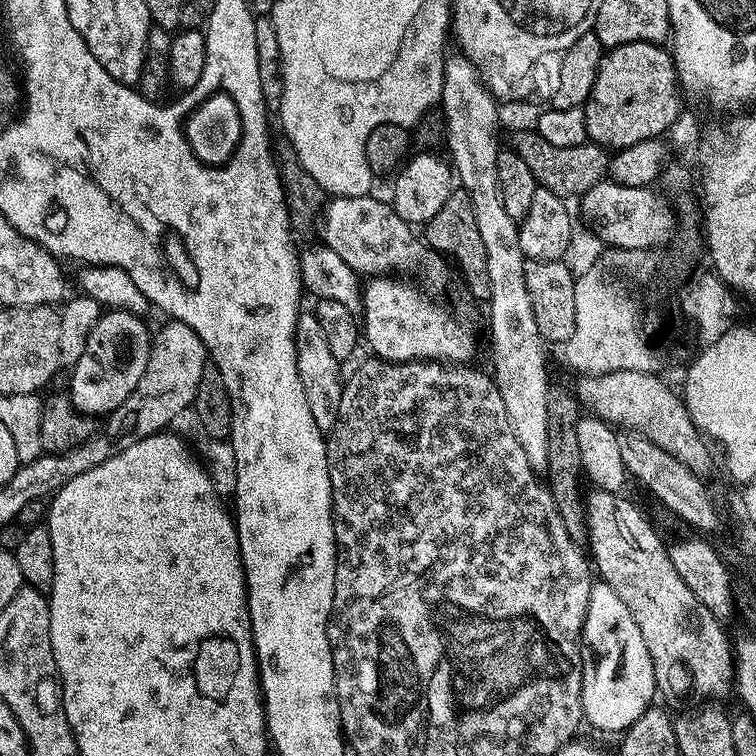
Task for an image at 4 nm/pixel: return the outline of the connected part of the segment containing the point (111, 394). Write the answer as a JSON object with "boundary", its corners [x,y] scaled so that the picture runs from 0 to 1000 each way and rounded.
{"boundary":[[[143,410],[134,417],[131,426],[119,437],[119,447],[114,447],[116,462],[94,483],[95,515],[93,522],[106,545],[118,548],[144,548],[153,538],[172,526],[175,519],[188,504],[192,483],[175,471],[153,471],[152,460],[171,460],[180,466],[184,460],[193,463],[202,459],[202,446],[196,446],[196,434],[187,419],[176,413],[163,410]]]}

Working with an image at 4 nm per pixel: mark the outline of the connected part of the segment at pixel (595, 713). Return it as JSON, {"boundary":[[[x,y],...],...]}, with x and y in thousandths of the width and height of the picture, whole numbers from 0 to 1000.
{"boundary":[[[798,770],[784,771],[770,837],[770,864],[775,868],[775,894],[770,897],[767,934],[770,947],[799,968],[824,970],[825,964],[853,942],[869,919],[868,893],[833,807],[823,802],[819,784]]]}

